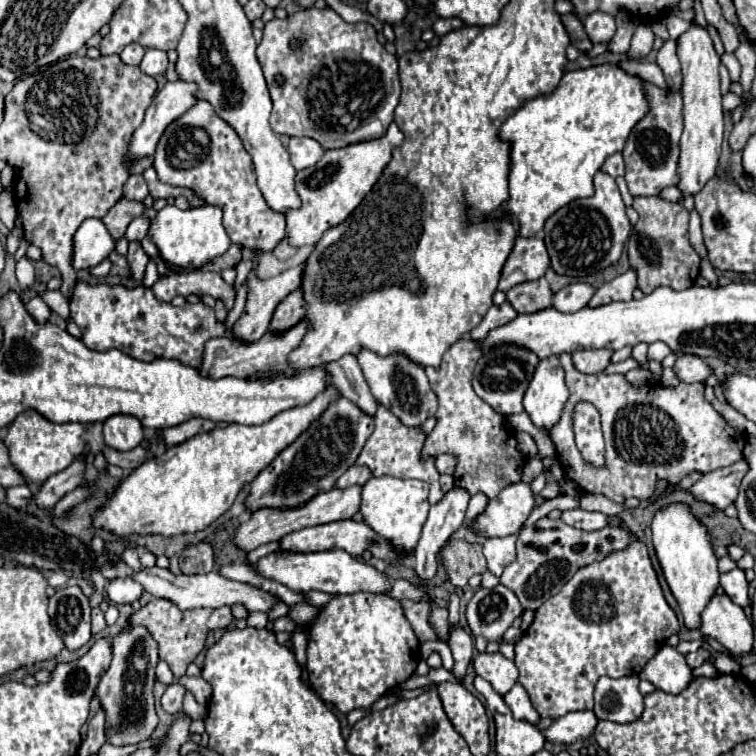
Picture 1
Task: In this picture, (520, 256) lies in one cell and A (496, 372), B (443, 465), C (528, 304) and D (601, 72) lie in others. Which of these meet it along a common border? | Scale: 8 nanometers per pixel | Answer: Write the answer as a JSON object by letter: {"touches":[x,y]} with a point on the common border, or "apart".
{"A":"apart","B":"apart","C":{"touches":[524,282]},"D":{"touches":[530,236]}}

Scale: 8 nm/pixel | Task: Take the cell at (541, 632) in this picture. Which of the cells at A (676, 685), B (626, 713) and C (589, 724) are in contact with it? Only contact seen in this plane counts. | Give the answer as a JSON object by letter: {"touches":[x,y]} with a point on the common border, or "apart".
{"A":{"touches":[651,658]},"B":{"touches":[609,676]},"C":{"touches":[573,710]}}

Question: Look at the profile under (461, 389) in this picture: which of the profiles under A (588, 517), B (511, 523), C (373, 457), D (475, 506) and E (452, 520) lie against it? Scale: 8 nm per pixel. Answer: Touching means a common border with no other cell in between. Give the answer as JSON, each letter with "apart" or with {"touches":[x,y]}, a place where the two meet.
{"A":"apart","B":{"touches":[503,488]},"C":{"touches":[423,447]},"D":{"touches":[481,492]},"E":{"touches":[464,488]}}

